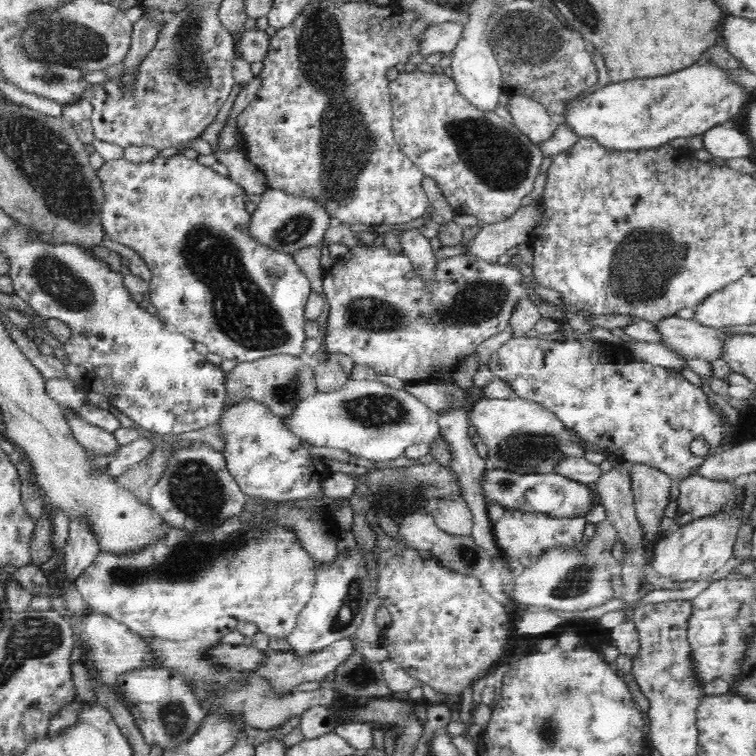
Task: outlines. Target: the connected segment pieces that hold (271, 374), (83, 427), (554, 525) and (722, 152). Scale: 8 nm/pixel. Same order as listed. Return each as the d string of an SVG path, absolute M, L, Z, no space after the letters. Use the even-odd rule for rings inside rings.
M274 355L254 362L241 362L225 373L226 398L225 411L229 406L238 404L242 399L264 404L279 419L289 419L298 403L318 392L315 369L310 367L304 356Z
M65 407L64 411L76 440L89 452L100 456L113 455L122 446L114 438L114 433L86 423L80 417L76 417L74 411L68 407Z
M505 509L500 519L493 524L493 531L500 550L507 558L519 559L526 567L534 564L542 556L542 552L546 552L546 550L550 550L550 548L554 548L558 544L563 544L568 548L578 544L582 540L584 524L586 524L584 517L558 520L554 519L554 517L542 515L542 513L526 513L515 511L514 509Z
M715 126L703 132L704 149L714 157L749 158L755 152L751 138L739 128Z

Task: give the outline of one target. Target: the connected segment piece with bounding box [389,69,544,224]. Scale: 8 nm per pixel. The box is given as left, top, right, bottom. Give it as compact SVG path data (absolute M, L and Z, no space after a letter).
M416 69L414 71L403 71L399 73L396 80L389 82L389 95L392 99L392 130L396 142L400 145L402 152L426 175L436 180L436 184L444 193L444 197L454 211L454 216L472 215L479 222L496 223L507 220L514 212L522 207L522 199L528 196L534 190L534 182L540 174L540 164L544 157L544 152L539 146L535 145L525 134L522 134L513 123L506 122L498 114L492 110L482 110L474 106L466 97L457 89L457 84L452 77L448 77L444 73L425 73Z

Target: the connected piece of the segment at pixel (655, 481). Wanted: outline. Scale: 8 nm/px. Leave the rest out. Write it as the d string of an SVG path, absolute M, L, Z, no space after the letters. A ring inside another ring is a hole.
M633 464L631 470L636 518L643 528L645 541L654 547L665 534L660 529L660 522L670 502L670 486L673 482L650 465Z

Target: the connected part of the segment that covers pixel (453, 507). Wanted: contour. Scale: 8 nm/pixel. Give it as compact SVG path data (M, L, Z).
M462 497L459 500L439 499L431 513L436 525L452 536L470 536L472 532L472 511Z

